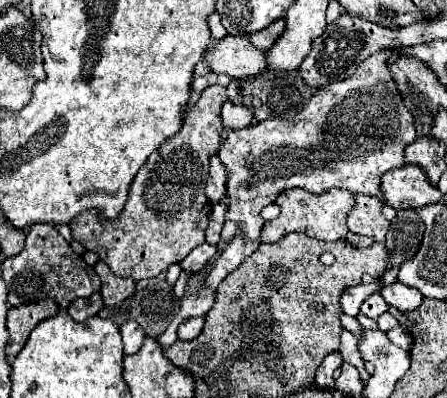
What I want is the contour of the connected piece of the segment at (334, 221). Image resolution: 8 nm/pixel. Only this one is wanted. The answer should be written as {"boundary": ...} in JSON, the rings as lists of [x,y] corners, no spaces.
{"boundary":[[[289,188],[275,198],[275,204],[281,208],[281,214],[275,220],[265,222],[261,232],[261,242],[277,242],[289,232],[301,232],[317,240],[333,242],[333,240],[345,240],[349,232],[345,224],[345,216],[353,208],[353,194],[341,188],[333,188],[323,194],[311,194],[303,188]]]}

